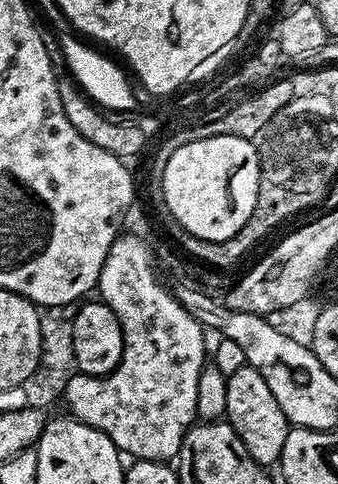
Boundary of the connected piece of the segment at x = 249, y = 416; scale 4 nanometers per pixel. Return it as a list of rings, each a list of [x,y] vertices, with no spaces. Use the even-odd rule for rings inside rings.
[[[242,366],[237,372],[229,375],[225,418],[237,432],[237,436],[241,436],[241,444],[245,444],[249,456],[253,456],[259,466],[271,468],[278,463],[281,448],[285,448],[289,423],[265,380],[251,366]]]

